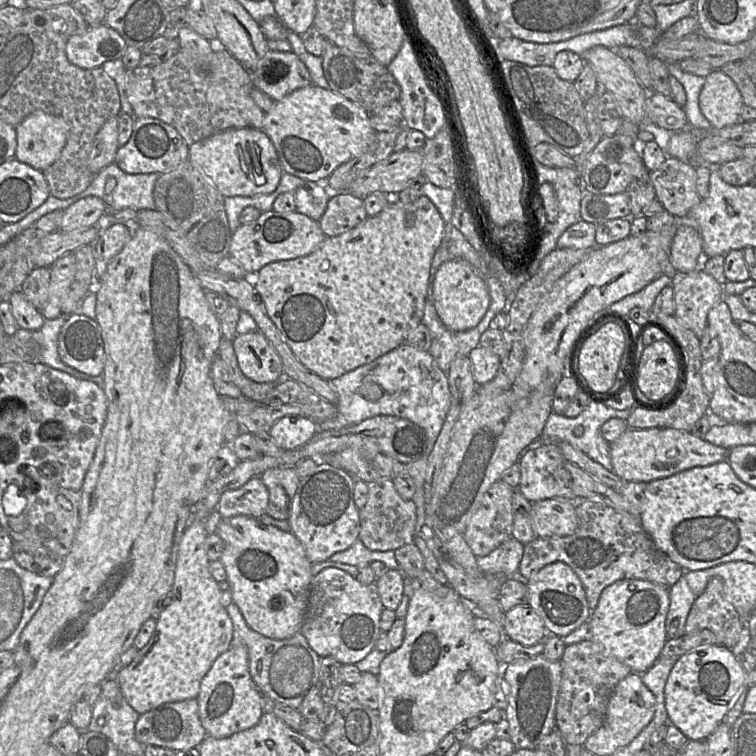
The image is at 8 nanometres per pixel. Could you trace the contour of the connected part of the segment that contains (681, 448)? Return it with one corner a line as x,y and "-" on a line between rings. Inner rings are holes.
628,428
619,438
609,443
613,472
628,482
647,483
666,478
694,467
709,466
727,459
729,449
707,442
697,433
670,428
632,429

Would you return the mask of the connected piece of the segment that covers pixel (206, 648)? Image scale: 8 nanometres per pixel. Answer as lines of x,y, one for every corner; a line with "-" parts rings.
194,519
189,522
177,544
174,583
161,603
161,610
155,619
155,631
147,644
138,650
131,663
117,668
113,675
124,699
139,714
156,709
165,703
196,699
201,680
218,656
228,650
233,640
233,624
226,607
221,602
219,582
209,570
210,560
205,548
208,534
200,520

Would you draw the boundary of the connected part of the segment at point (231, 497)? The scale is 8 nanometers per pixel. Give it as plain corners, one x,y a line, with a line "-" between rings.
253,477
243,486
224,492
216,510
224,518
238,515
259,518
267,510
269,491
260,477

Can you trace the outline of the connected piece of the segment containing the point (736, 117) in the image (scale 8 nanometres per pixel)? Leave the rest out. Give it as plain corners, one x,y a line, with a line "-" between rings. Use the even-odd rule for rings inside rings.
721,70
705,77
699,96
699,107
713,129
721,129
740,121
745,106
735,82

